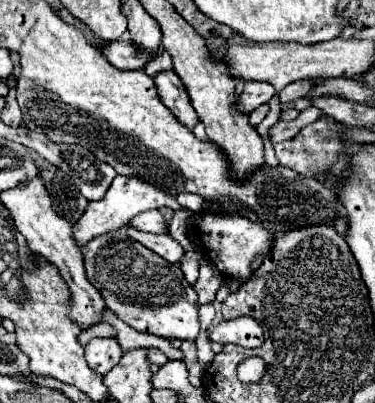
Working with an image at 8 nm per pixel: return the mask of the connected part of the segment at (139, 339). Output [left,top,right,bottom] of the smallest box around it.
[101,308,183,360]

